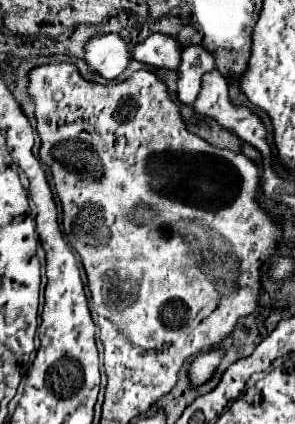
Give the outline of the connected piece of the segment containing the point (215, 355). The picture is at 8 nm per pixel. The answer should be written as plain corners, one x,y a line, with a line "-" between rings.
216,347
212,351
206,351
206,353
200,353
194,361
192,361
192,367
190,367
190,377
192,377
192,385
202,385
204,381
208,381
212,377
212,373
216,371
218,363
220,363
220,357
222,357
222,351

